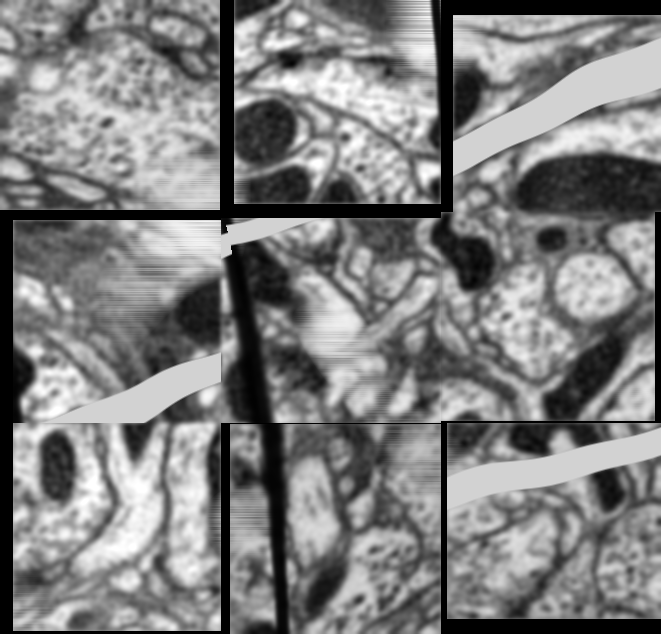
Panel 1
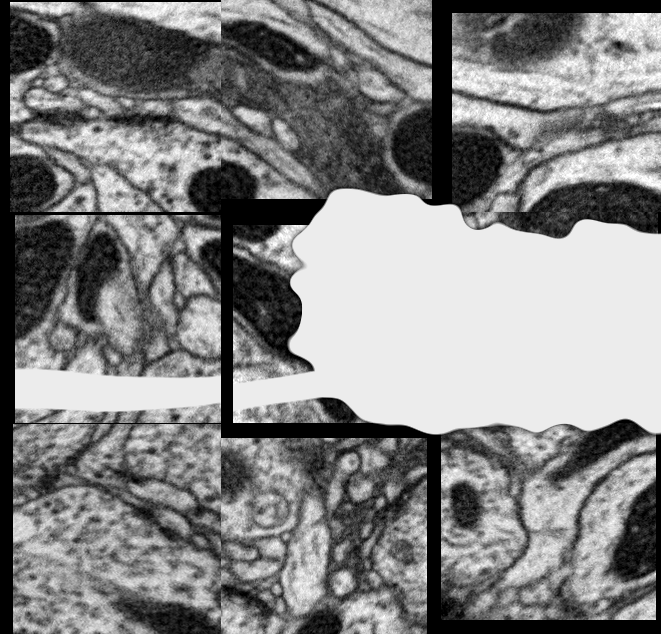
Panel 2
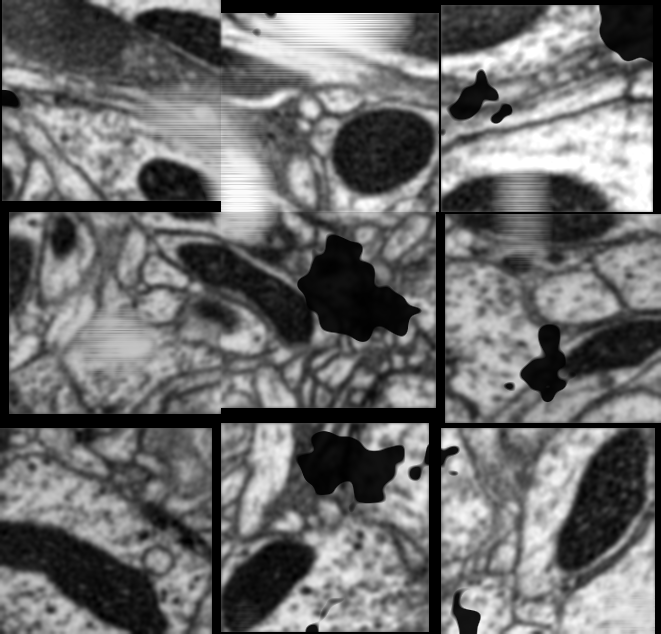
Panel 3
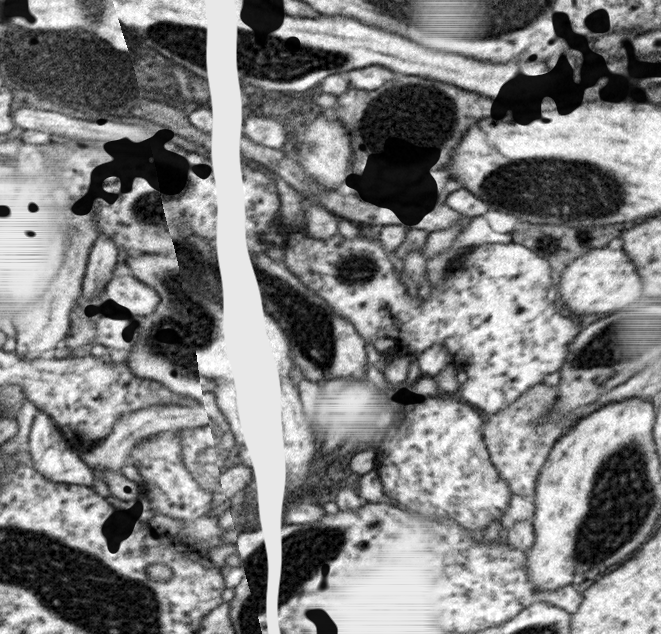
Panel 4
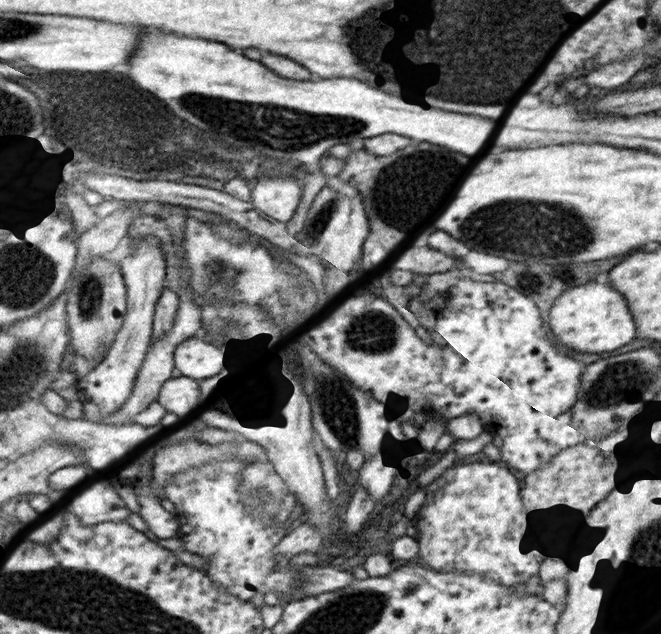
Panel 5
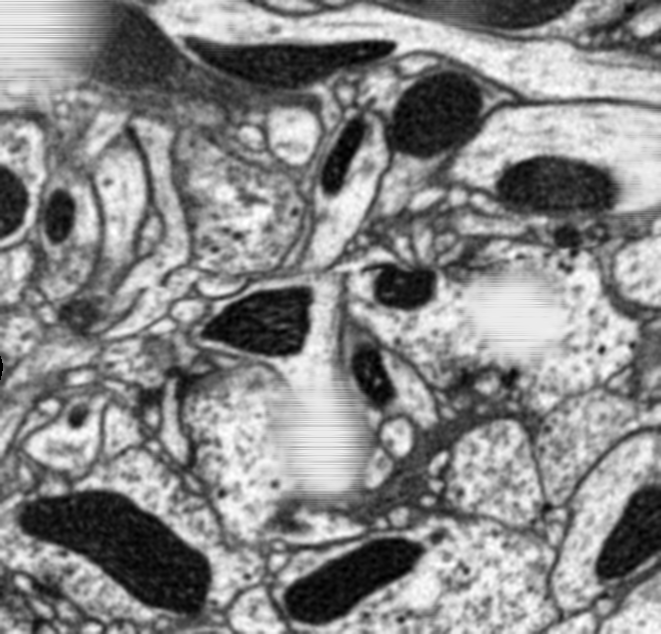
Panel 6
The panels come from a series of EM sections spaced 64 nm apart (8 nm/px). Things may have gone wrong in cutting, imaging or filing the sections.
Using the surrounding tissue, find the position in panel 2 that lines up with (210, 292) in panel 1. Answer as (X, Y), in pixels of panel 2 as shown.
(424, 129)

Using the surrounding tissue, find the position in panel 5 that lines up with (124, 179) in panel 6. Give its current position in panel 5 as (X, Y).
(145, 252)

